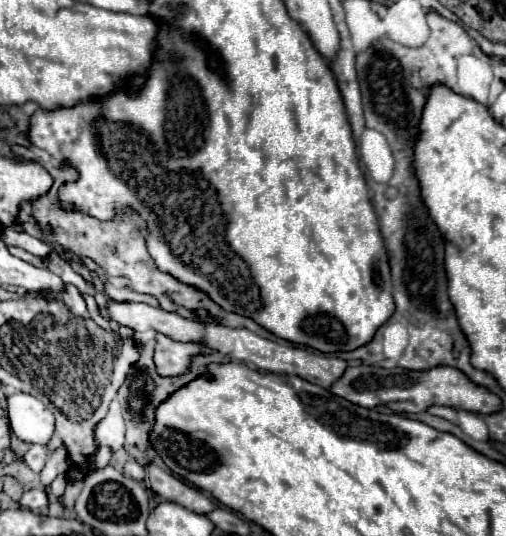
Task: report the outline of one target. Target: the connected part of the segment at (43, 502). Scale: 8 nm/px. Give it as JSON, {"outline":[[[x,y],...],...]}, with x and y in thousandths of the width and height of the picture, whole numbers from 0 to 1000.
{"outline":[[[57,912],[38,931],[38,946],[57,950],[57,953],[81,953],[93,946],[93,920],[85,912]]]}

